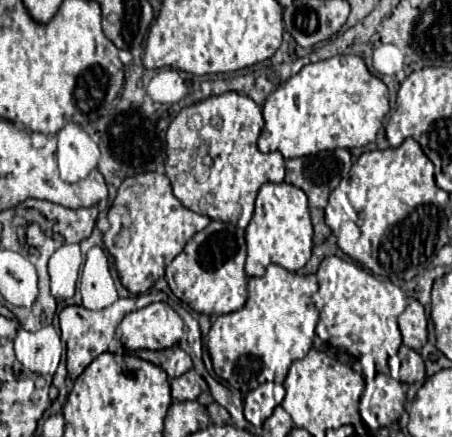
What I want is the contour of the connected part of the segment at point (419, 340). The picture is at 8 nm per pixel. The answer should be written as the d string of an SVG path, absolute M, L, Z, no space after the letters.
M410 300L406 310L398 316L398 328L402 332L404 344L416 352L426 344L426 314L418 300Z

